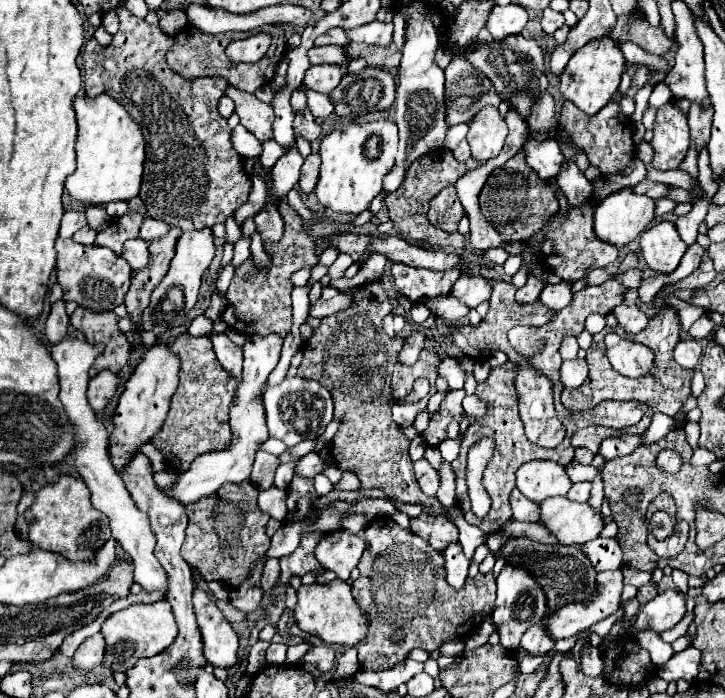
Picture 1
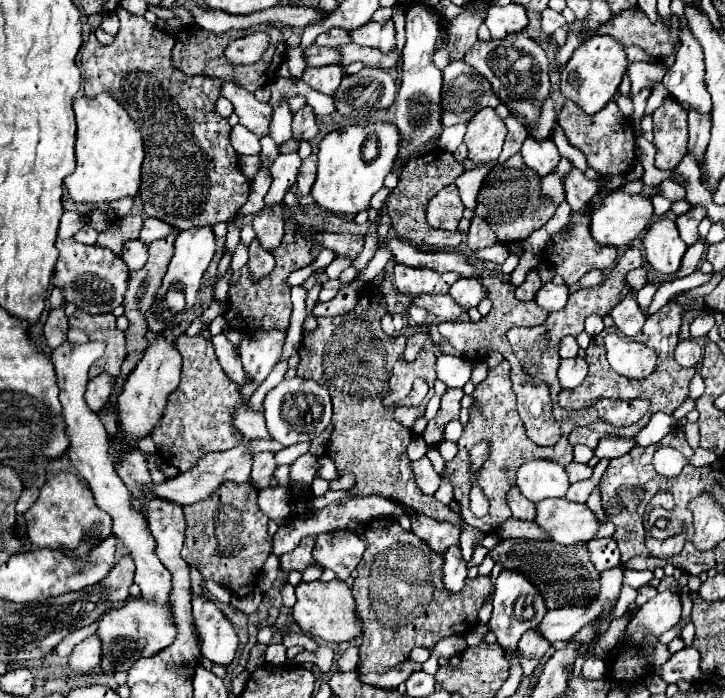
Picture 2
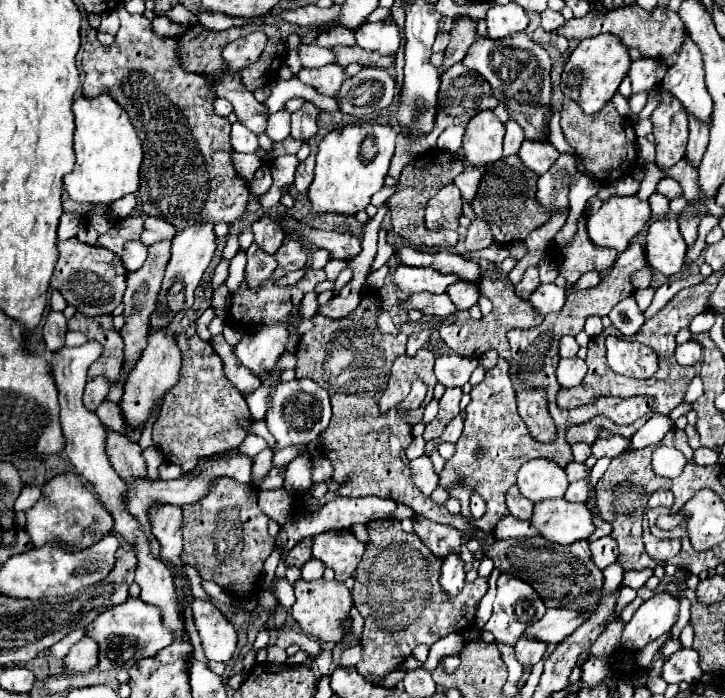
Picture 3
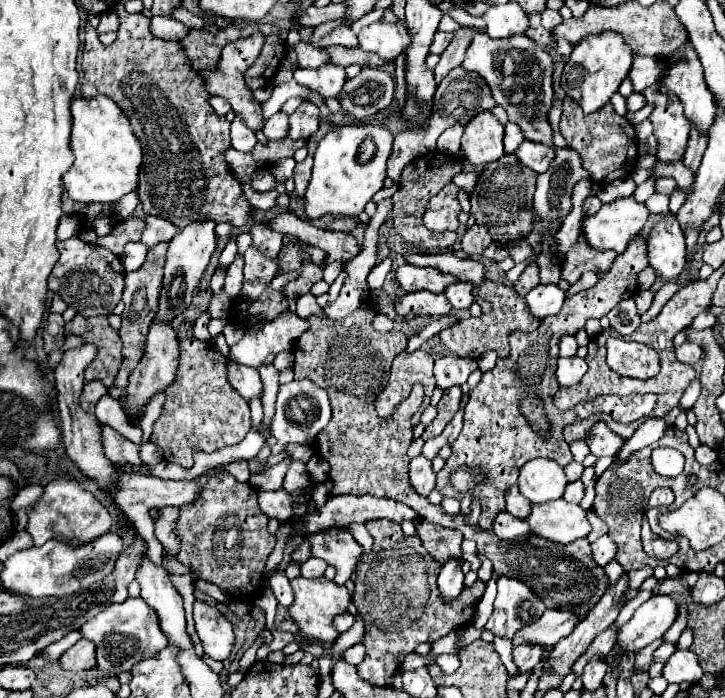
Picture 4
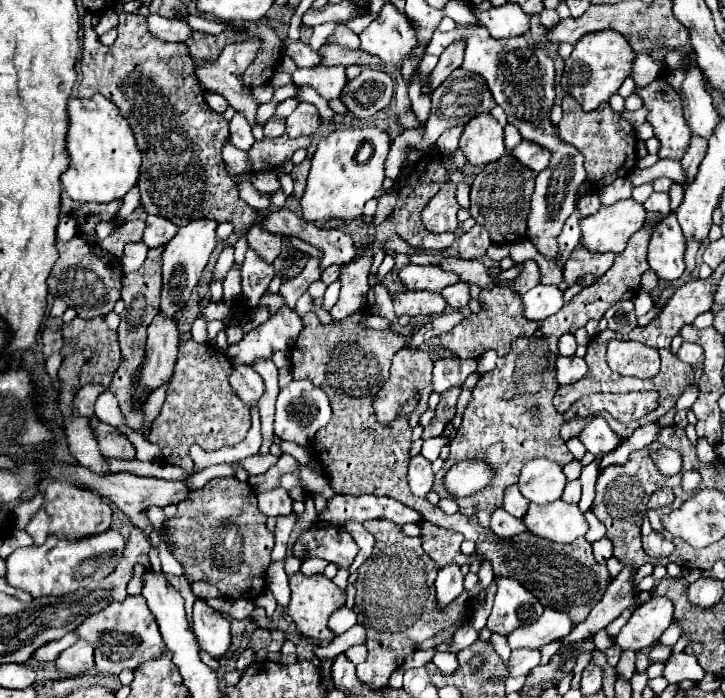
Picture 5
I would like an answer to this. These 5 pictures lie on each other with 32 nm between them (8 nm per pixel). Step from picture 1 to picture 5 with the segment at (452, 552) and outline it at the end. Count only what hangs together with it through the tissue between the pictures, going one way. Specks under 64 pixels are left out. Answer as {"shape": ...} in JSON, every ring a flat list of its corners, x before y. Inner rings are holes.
{"shape":[[448,564,448,568,440,568,436,578,436,598,440,606,448,606,454,598,464,592,464,574,458,564]]}

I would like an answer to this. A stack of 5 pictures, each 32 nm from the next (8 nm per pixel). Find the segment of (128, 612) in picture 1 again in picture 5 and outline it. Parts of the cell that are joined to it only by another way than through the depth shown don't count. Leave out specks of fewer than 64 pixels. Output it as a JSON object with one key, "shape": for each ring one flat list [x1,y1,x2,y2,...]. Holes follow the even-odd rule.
{"shape":[[126,596,122,604,120,602,108,604,104,610,90,616,76,630,76,634,94,646,96,666,98,672,102,674,120,674,122,670,134,670,138,664,160,656,166,648,156,618,148,610,146,600,142,596]]}

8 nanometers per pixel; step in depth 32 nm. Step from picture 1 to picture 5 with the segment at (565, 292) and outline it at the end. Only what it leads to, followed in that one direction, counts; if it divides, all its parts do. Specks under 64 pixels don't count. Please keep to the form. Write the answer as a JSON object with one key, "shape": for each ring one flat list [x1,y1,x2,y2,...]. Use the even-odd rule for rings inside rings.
{"shape":[[538,284,530,292,522,296,526,318,534,322,542,322,544,318,556,314,562,308,562,292,558,286,544,286]]}

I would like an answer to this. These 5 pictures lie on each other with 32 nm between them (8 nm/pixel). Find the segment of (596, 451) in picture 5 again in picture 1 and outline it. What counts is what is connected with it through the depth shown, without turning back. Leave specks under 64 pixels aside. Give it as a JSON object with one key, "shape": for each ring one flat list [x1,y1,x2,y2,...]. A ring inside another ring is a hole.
{"shape":[[624,434,624,436,618,436,618,438,608,438,602,442,600,446,600,456,604,456,606,460,612,460,612,458,618,458,618,456,628,456,632,454,638,446,642,446,642,438,636,434,636,436,630,436,630,434]]}

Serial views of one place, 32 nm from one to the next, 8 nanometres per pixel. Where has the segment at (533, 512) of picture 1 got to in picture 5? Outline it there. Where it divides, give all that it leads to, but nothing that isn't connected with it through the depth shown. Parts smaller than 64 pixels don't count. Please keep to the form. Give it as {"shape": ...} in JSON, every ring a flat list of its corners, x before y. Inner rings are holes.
{"shape":[[510,486,506,492,504,492,504,510,510,512,512,516,516,518,524,518,524,512,528,510,528,500,518,492,518,486]]}

